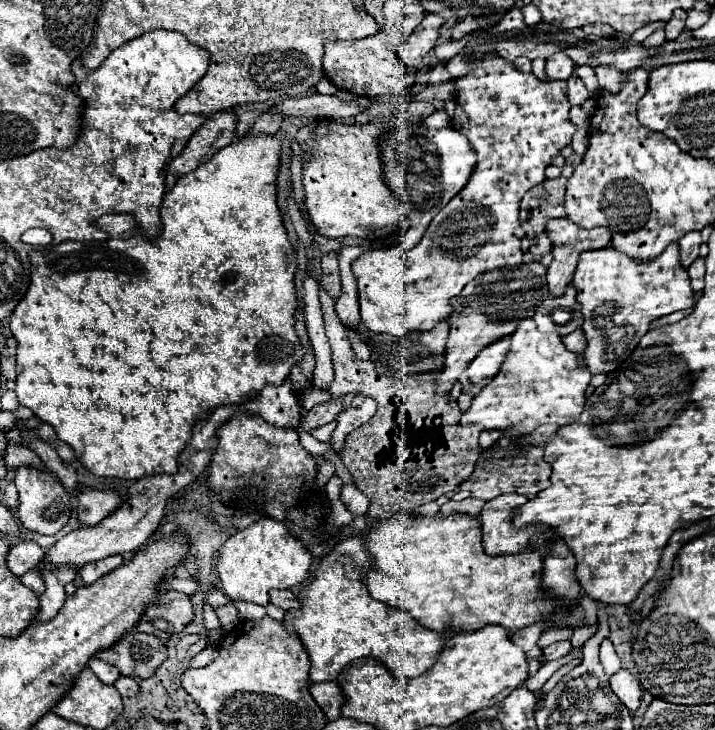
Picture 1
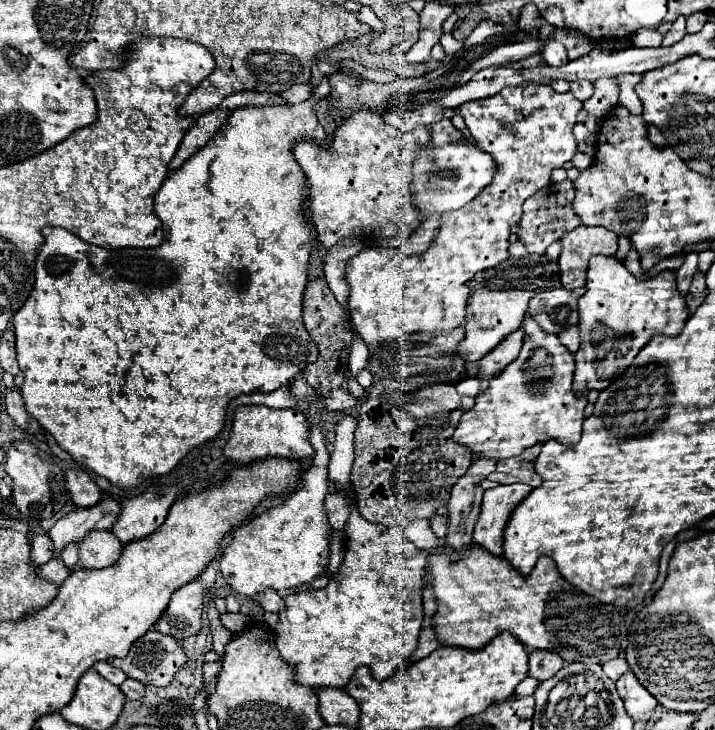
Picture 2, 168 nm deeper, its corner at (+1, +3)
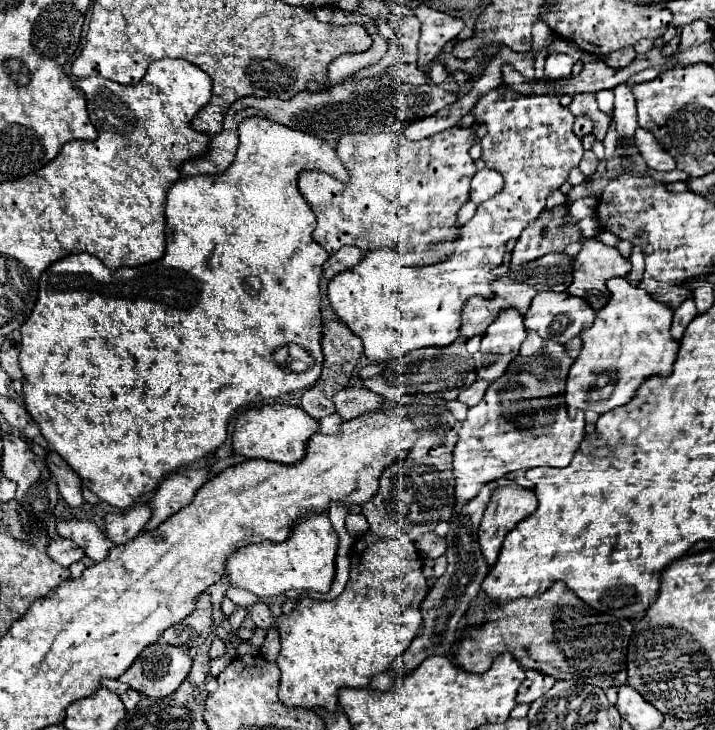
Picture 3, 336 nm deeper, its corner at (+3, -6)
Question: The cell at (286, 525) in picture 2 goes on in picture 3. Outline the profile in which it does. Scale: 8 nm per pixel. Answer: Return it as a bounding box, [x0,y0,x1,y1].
[225,512,337,600]

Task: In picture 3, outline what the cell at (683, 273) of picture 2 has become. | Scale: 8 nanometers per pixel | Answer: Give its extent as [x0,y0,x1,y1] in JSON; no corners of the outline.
[671,298,697,340]

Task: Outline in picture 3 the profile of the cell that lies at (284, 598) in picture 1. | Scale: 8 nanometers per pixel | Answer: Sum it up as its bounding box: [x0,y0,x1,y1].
[249,602,275,630]

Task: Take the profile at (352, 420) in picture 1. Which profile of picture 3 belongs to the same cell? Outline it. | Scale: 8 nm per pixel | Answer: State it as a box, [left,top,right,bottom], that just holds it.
[277,532,425,712]

